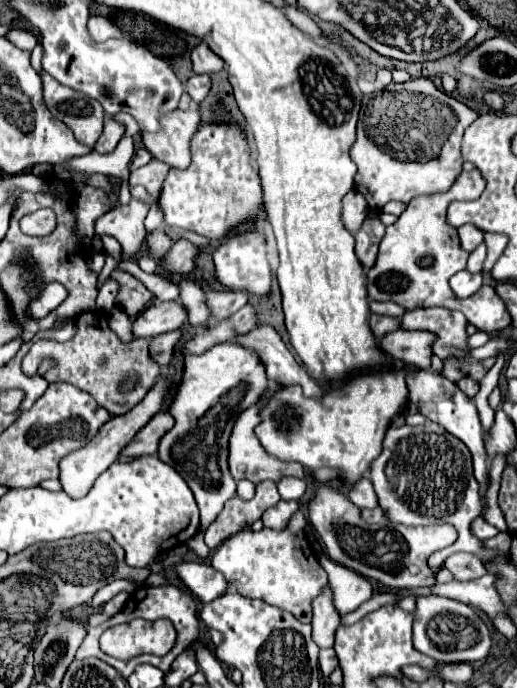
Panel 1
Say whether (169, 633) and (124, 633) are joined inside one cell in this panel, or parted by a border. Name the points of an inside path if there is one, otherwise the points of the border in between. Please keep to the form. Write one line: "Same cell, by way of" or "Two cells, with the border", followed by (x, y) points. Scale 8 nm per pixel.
Same cell, by way of (149, 646), (133, 630)

